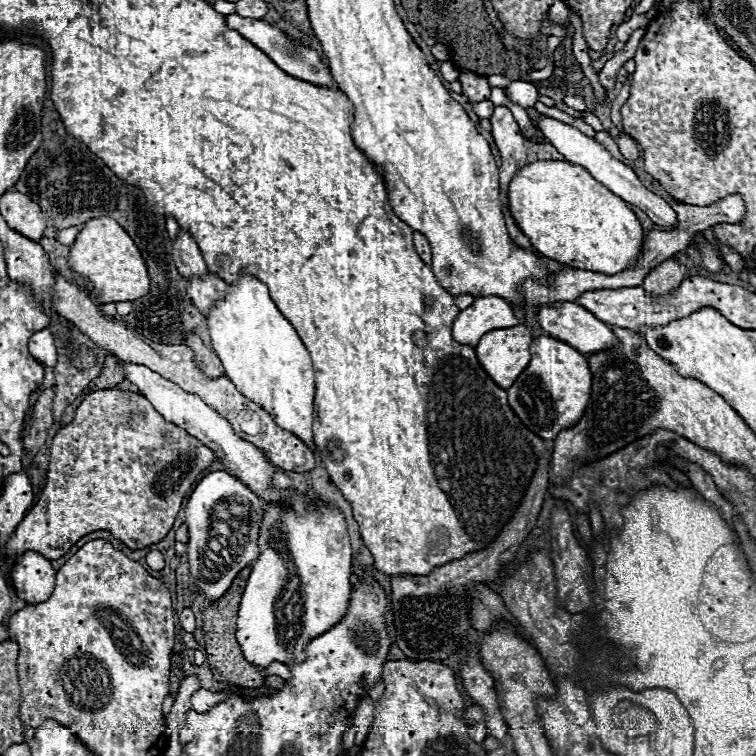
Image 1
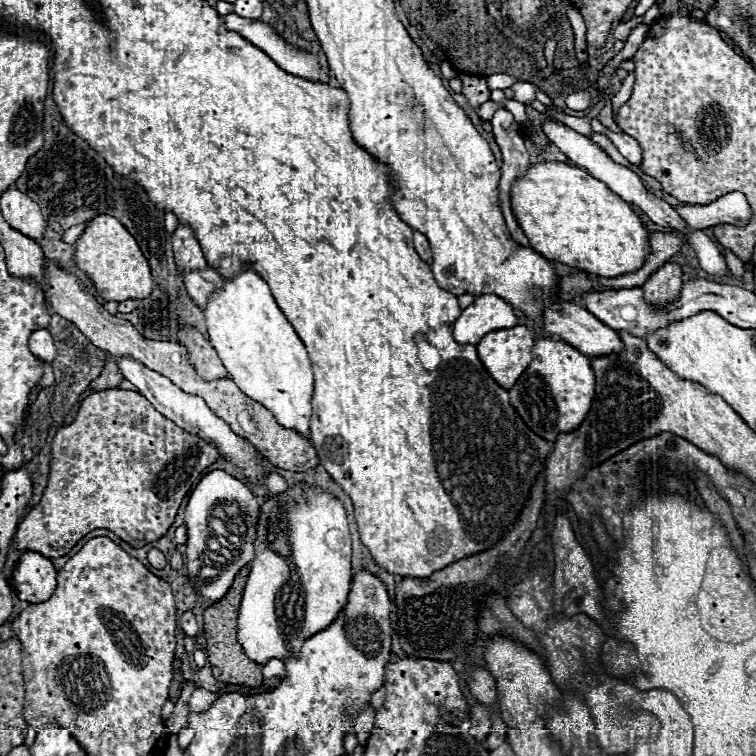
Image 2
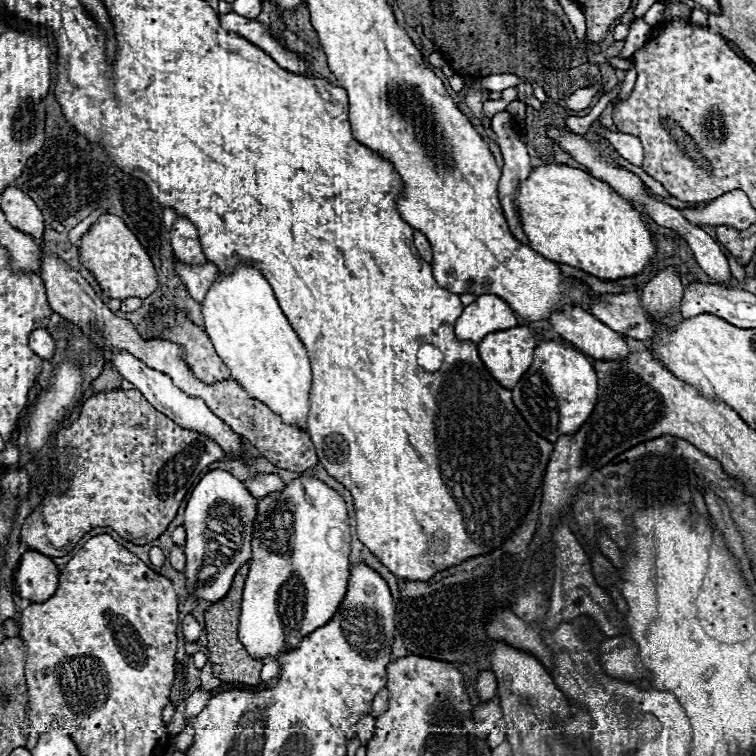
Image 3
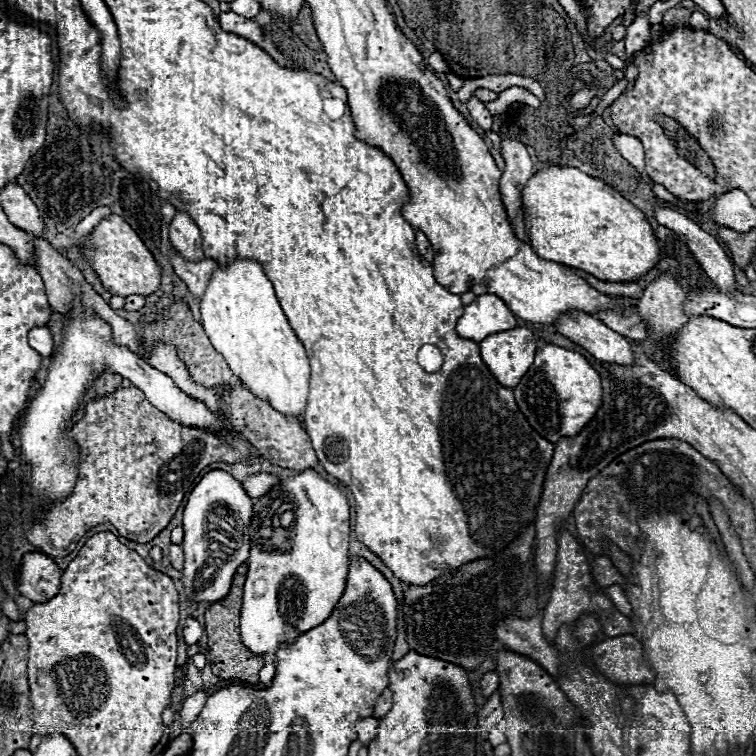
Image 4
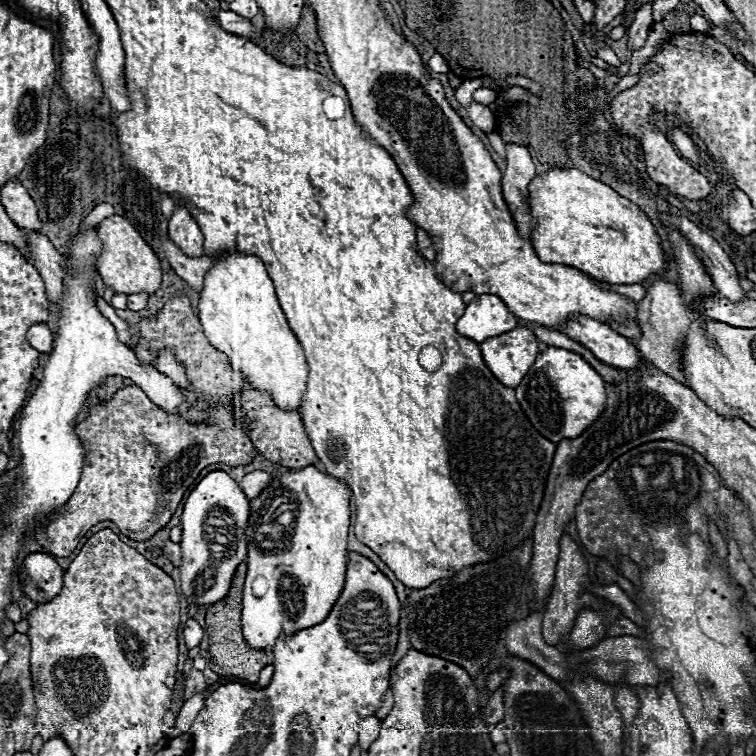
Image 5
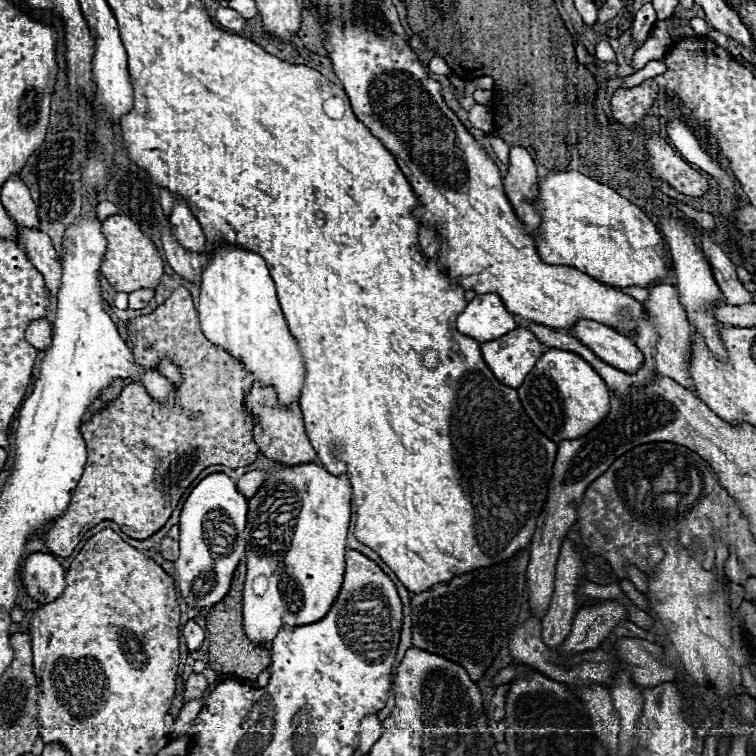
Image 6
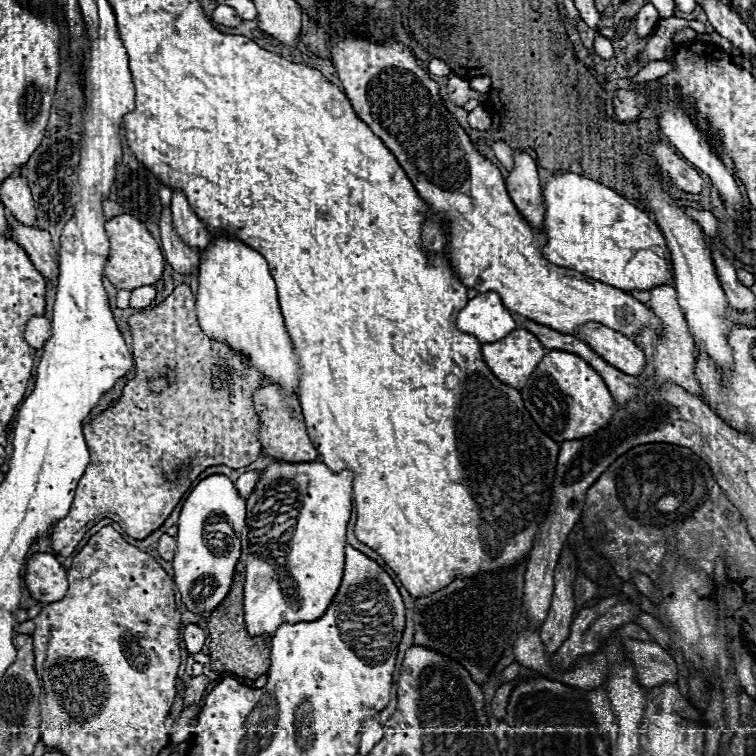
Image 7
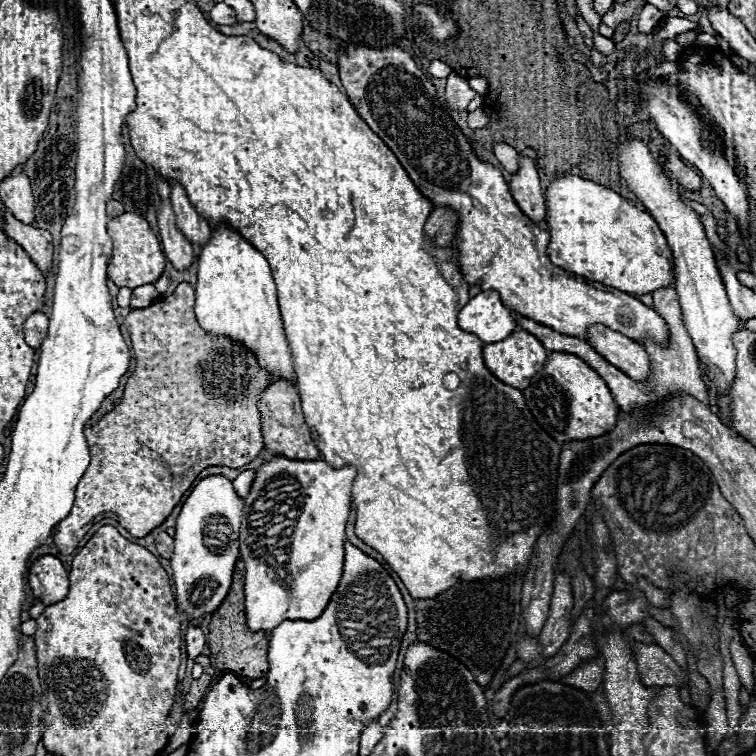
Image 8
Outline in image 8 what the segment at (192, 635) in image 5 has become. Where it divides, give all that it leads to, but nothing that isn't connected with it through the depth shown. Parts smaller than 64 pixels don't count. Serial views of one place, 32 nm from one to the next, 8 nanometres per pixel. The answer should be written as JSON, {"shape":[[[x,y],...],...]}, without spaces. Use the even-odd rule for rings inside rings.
{"shape":[[[190,626],[186,630],[186,650],[190,658],[196,658],[204,648],[204,632],[198,626]]]}

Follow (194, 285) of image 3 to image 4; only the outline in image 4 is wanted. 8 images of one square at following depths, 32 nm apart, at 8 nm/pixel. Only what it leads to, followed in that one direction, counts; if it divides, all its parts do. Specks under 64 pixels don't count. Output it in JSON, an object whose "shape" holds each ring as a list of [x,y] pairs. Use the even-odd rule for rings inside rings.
{"shape":[[[170,248],[170,260],[172,260],[176,274],[186,282],[186,286],[194,294],[194,298],[202,300],[208,280],[212,278],[212,272],[218,268],[218,264],[208,258],[202,262],[188,262],[188,260],[180,258],[174,248]]]}

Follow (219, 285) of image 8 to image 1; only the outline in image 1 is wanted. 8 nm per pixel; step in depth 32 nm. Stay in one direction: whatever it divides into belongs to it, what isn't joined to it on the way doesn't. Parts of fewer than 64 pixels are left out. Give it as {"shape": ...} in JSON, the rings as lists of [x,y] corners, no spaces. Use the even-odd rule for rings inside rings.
{"shape":[[[242,276],[238,284],[228,286],[228,296],[212,308],[208,316],[208,328],[212,336],[212,346],[226,368],[226,376],[234,382],[234,386],[252,402],[262,406],[276,426],[296,434],[308,448],[316,452],[312,424],[314,424],[314,370],[310,362],[310,354],[304,348],[300,336],[292,328],[292,324],[282,316],[282,312],[272,302],[268,288],[256,280],[254,276]]]}

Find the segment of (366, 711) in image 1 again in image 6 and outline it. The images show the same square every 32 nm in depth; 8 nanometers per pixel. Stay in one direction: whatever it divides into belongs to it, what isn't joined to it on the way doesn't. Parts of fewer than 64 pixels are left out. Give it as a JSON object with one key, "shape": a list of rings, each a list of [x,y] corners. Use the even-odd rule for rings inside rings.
{"shape":[[[376,716],[360,722],[358,738],[360,738],[360,750],[362,750],[362,754],[368,754],[370,752],[372,744],[380,738],[380,734],[382,734],[382,726],[380,726],[380,722],[378,722]]]}

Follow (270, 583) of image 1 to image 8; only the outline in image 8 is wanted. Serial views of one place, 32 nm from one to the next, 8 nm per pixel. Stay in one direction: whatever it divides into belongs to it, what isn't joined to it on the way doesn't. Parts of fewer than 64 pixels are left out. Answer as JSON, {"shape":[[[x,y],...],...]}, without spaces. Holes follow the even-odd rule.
{"shape":[[[274,456],[256,470],[252,490],[244,498],[244,522],[240,528],[240,554],[246,564],[246,624],[252,632],[272,632],[284,620],[316,620],[326,610],[342,578],[344,528],[350,514],[354,476],[352,466],[334,470],[324,460],[288,460],[284,456]],[[286,528],[292,528],[292,536],[282,536]]]}

